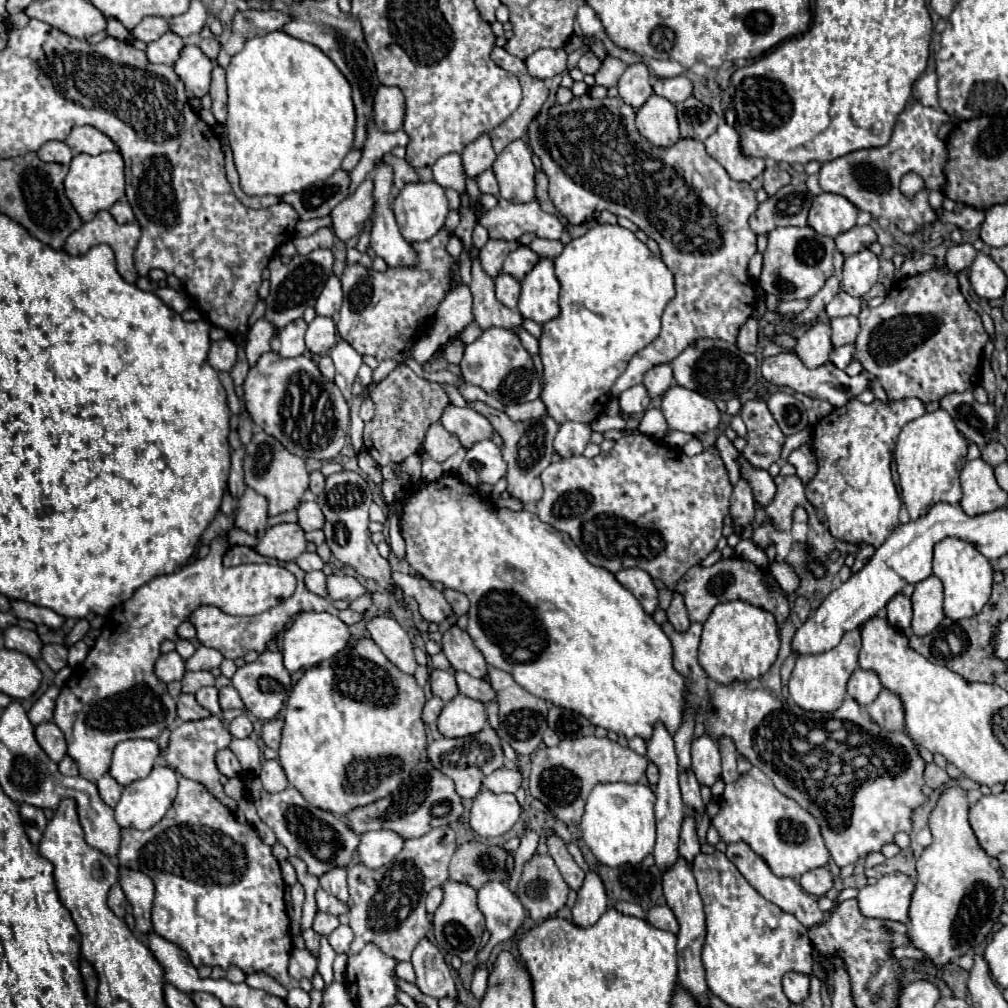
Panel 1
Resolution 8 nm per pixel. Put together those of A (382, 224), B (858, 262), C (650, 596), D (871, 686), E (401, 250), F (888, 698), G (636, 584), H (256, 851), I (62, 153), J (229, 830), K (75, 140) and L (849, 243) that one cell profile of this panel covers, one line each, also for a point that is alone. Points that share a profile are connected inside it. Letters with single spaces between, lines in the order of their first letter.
A E
B
C G
D
F
H J
I
K
L

